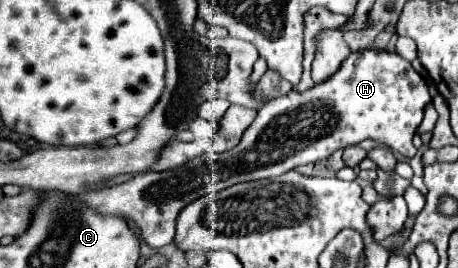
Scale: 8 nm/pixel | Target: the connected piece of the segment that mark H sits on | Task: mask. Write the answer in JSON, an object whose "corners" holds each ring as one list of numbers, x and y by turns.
{"corners":[[358,50,342,62,342,68,330,76,326,84,316,84,302,94,292,90,286,96,270,100,256,114,236,148,220,154,206,152,174,170,136,174,124,184,90,190,80,198,100,214,122,216,136,224,140,236,152,248,160,248,174,240,180,210,214,190,250,180,276,178,300,164,324,160,334,150,354,146,368,138,404,158,412,158,417,153,412,136,430,100,428,84,408,60,394,52]]}

